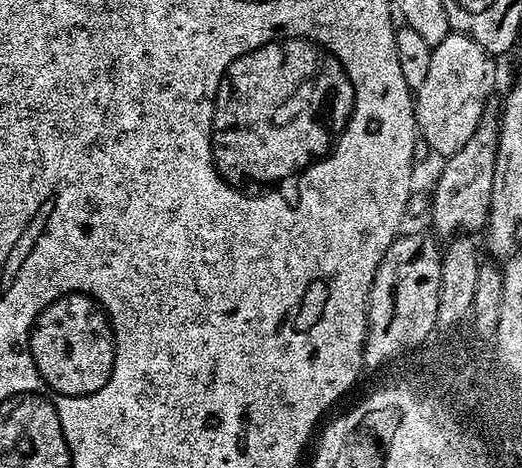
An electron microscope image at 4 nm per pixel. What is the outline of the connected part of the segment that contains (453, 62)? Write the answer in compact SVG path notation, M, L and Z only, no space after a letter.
M450 33L433 49L427 82L415 92L417 129L424 146L426 143L442 157L448 157L459 153L475 137L485 107L494 98L492 62L489 52L466 35Z

